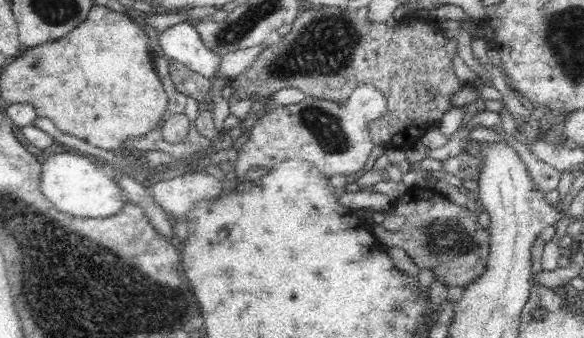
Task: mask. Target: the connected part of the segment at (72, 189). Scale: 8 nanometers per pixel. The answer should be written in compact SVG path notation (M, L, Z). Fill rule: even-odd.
M74 151L58 153L42 159L40 170L41 193L53 204L53 207L66 215L104 219L115 216L122 208L122 192L112 179L111 171L103 164L96 163L92 157Z

